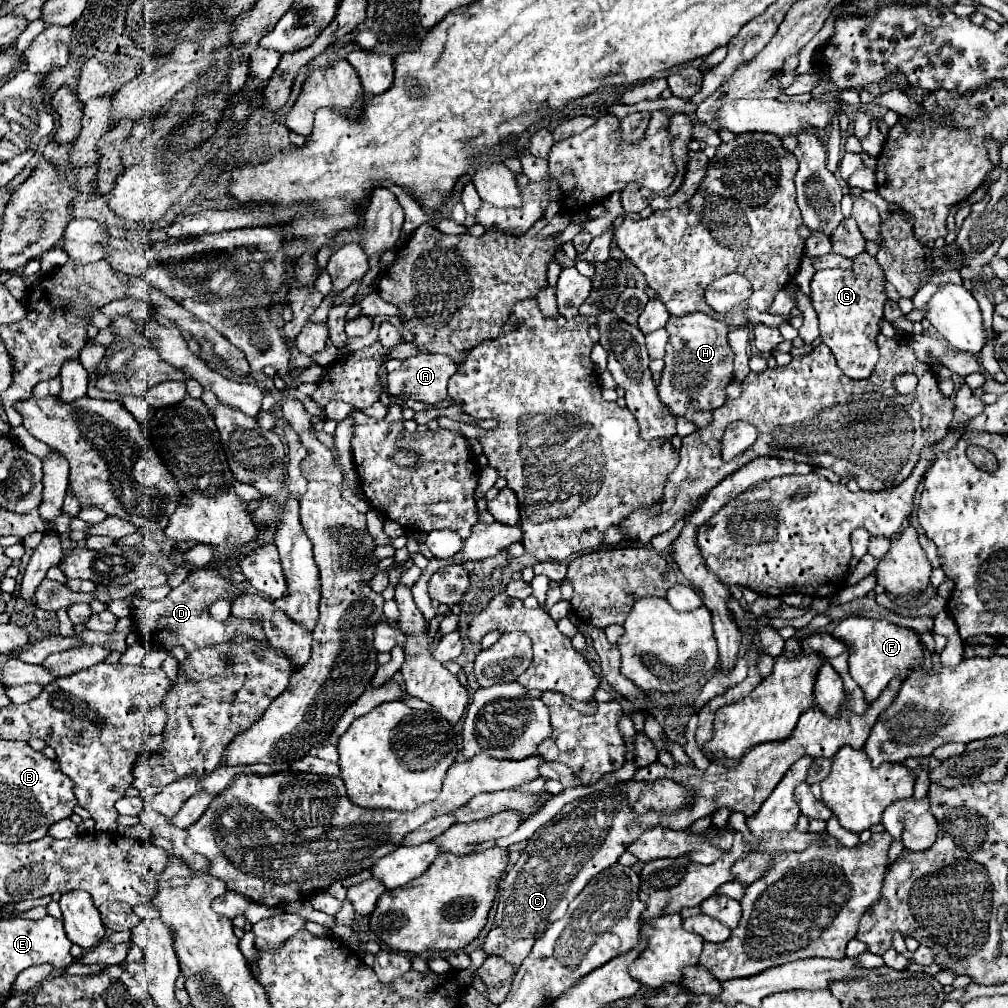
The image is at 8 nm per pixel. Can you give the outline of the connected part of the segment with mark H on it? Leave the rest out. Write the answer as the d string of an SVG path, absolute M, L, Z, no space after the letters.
M692 312L682 318L670 316L666 330L670 340L666 344L666 366L658 386L658 396L674 416L682 414L696 426L706 426L712 418L712 410L724 404L724 388L732 380L734 352L726 338L728 326L704 312Z

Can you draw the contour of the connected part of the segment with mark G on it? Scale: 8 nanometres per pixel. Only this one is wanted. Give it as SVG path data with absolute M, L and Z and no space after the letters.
M868 252L854 258L854 270L818 270L810 282L812 304L820 320L822 344L832 350L840 370L852 380L870 378L880 356L876 334L880 332L878 320L882 318L882 306L886 300L882 282L884 274L880 274L880 266Z

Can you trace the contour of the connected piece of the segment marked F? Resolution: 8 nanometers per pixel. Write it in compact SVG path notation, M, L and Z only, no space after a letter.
M850 616L834 626L832 636L848 644L850 676L864 690L864 698L868 702L874 702L894 676L906 678L910 668L922 664L922 644L916 632L910 628L896 626L888 620Z

